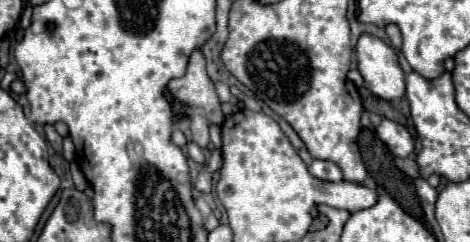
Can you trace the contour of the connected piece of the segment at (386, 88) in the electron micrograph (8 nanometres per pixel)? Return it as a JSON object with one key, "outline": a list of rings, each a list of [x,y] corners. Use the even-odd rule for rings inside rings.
{"outline":[[[361,36],[357,46],[357,66],[361,76],[365,78],[367,88],[383,98],[383,100],[397,100],[405,94],[405,72],[397,62],[395,50],[375,38],[375,36]]]}

